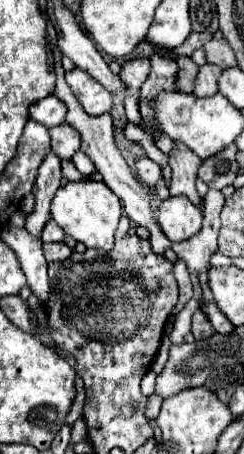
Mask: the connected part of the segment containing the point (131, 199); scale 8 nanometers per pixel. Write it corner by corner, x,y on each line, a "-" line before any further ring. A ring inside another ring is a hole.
49,24
49,42
51,42
51,50
53,50
53,56
55,56
55,74
57,74
57,84
55,84
55,90
53,94
63,100
67,104
67,122
81,134
81,146
83,151
94,163
97,172
103,176
105,184
119,196
119,200
123,202
123,208
125,208
125,214
129,216
129,220
135,222
135,226
143,226
149,230
149,244
151,244
151,250
159,256
163,256
163,252
167,248
173,246
171,240
167,240
167,236
163,236
163,230
159,228
157,220
155,220
155,214
153,214
153,194
149,192
147,186
139,184
137,176
133,174
133,170
129,168
129,164
125,162
125,158
119,154
115,142
113,142
113,118
111,114
103,114
103,116
87,116
85,110
81,108
81,104
77,102
75,94
71,92
71,88
67,86
65,78
63,78
63,68
61,68
61,52
57,48
57,36
55,36
55,28
53,24

